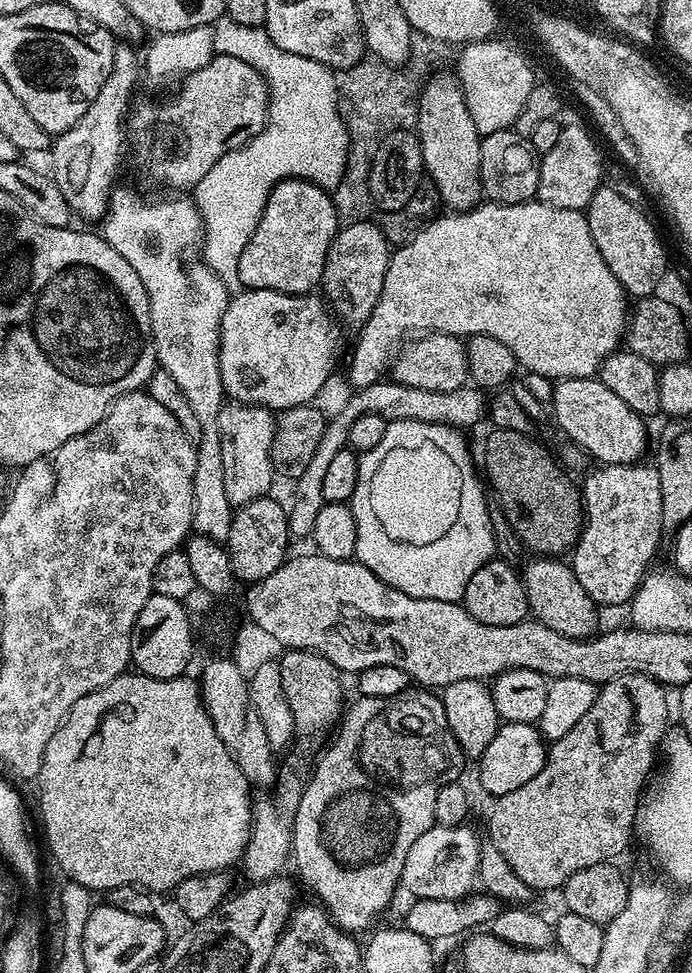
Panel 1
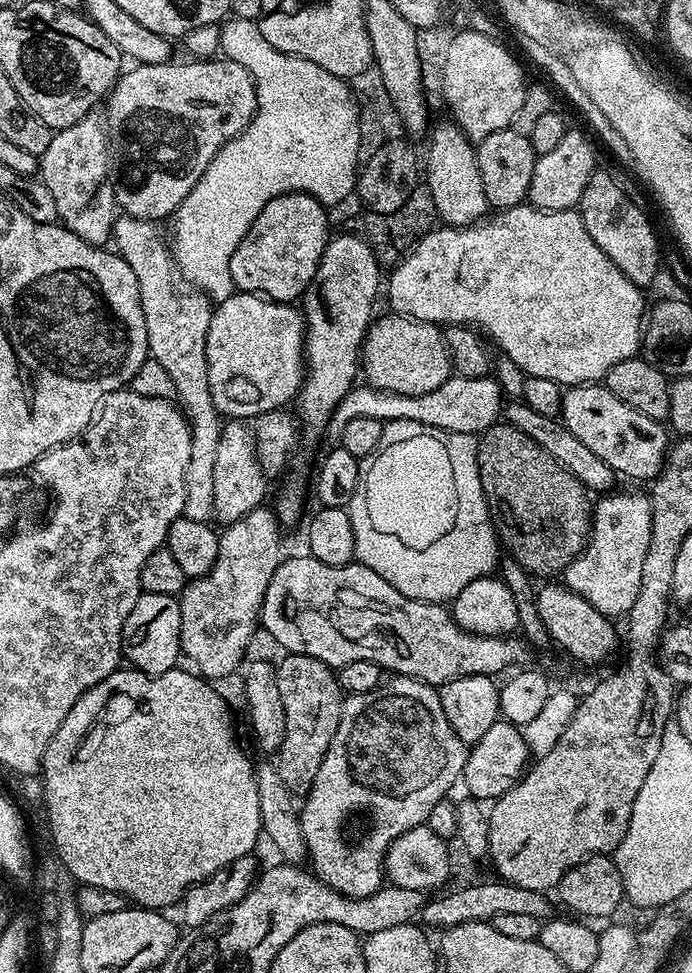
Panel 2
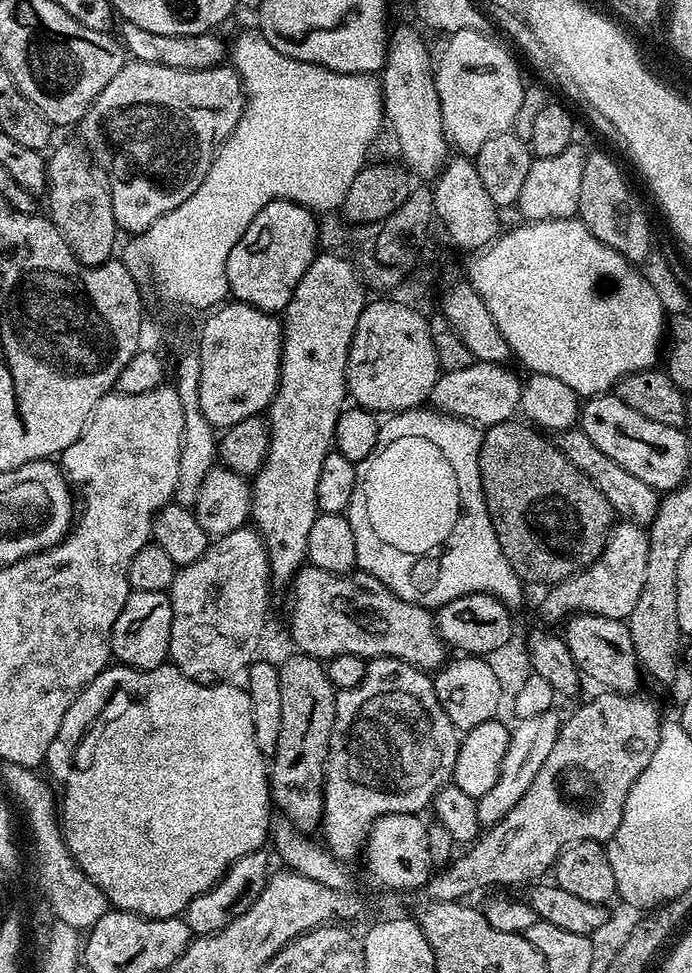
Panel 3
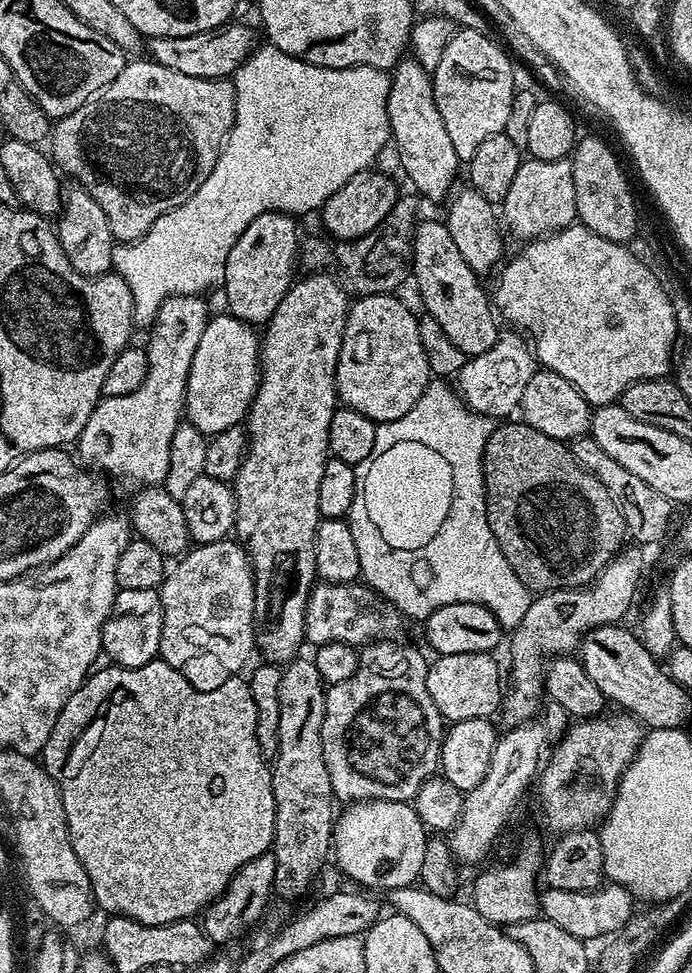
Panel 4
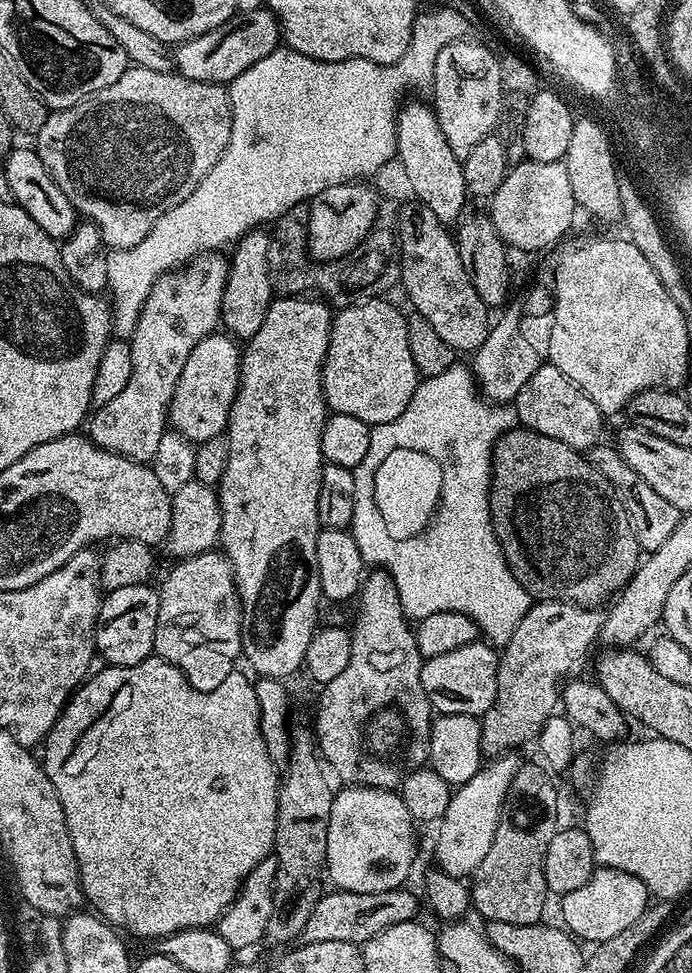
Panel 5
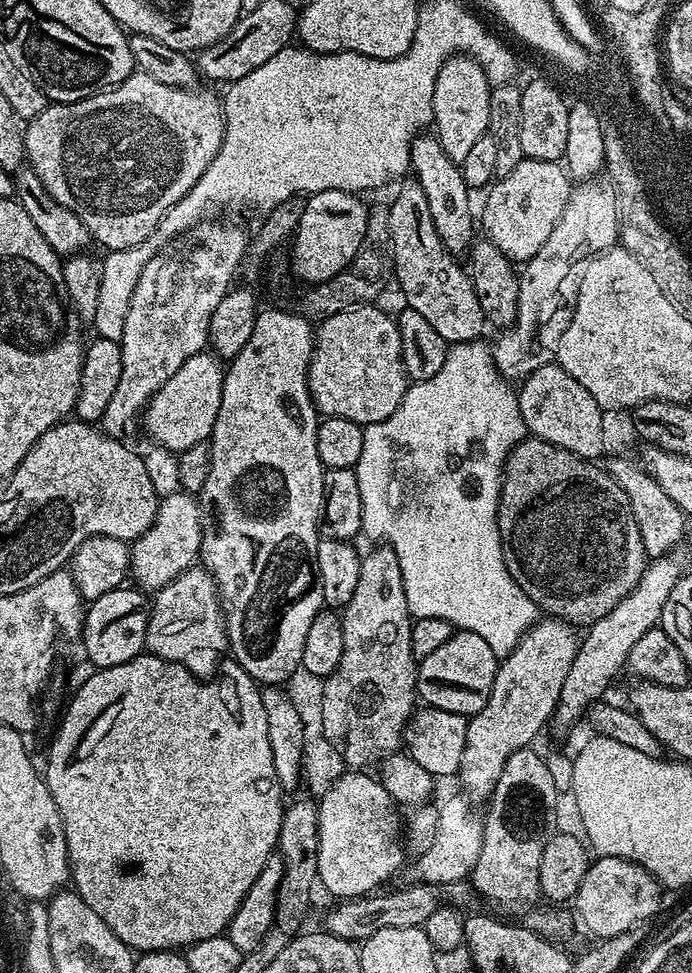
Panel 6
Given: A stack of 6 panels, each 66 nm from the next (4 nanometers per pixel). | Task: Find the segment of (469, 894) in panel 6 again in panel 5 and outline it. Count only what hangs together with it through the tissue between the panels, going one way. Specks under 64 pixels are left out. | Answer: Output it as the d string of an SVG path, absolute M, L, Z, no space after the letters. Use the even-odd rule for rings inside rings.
M407 887L394 890L378 890L374 894L358 894L339 890L325 891L302 930L299 939L306 944L314 942L350 942L363 946L374 934L394 926L398 922L417 919L416 896Z

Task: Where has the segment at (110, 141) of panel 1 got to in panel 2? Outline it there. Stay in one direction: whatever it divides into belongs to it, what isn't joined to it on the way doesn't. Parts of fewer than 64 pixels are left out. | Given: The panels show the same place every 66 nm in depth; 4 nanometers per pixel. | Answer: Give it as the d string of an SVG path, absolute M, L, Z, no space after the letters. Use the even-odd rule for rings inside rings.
M89 114L74 122L74 126L53 131L50 146L46 146L44 153L38 157L38 176L43 180L46 190L54 194L54 206L58 206L59 223L78 234L78 238L82 238L87 244L104 246L112 240L112 227L116 225L118 215L117 185L114 183L114 160L110 155L110 141L101 117L99 120L96 114Z

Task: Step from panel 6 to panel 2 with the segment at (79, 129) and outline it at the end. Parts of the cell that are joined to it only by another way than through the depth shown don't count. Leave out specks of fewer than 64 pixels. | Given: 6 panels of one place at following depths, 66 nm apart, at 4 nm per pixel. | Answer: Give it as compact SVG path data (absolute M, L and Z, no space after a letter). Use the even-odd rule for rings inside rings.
M192 58L189 61L189 64L176 64L177 62L169 62L167 64L136 64L132 66L129 72L127 69L117 79L116 83L112 86L110 95L107 97L108 120L106 116L106 131L109 141L114 145L115 155L118 157L119 175L120 172L124 175L121 180L120 177L118 180L116 202L119 211L125 216L133 216L139 220L150 220L153 222L163 221L163 216L165 218L171 217L178 205L186 198L186 194L190 194L190 190L194 190L198 178L202 178L206 166L210 166L210 162L218 154L221 146L233 140L250 123L253 116L256 115L256 79L246 70L246 66L238 66L238 62L223 58Z

